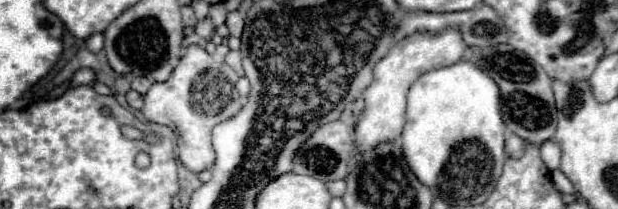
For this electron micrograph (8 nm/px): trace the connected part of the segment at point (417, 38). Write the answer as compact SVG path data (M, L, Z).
M455 28L441 30L439 34L411 34L393 44L389 54L377 62L373 70L373 82L363 92L365 108L355 126L355 144L359 152L367 152L381 142L395 140L403 126L405 126L405 104L407 104L407 90L409 86L427 70L451 66L463 58L467 44L461 38L461 32Z

